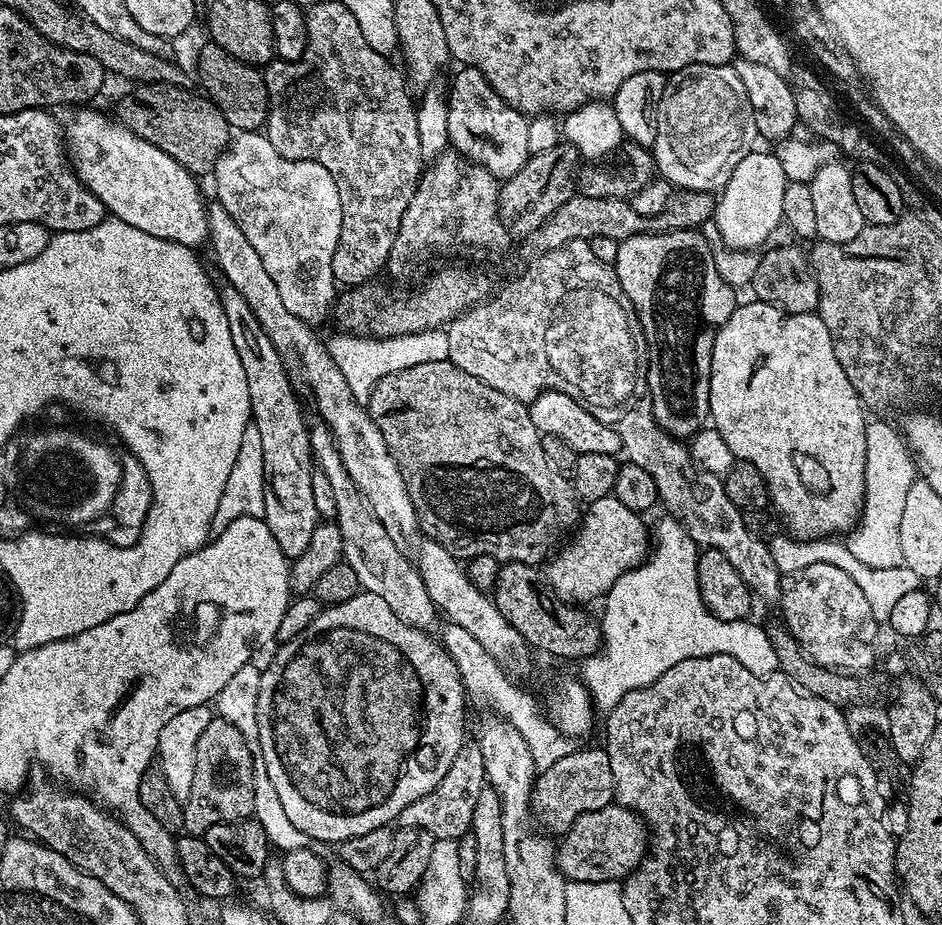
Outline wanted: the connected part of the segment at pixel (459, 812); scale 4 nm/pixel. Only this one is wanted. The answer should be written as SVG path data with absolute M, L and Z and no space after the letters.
M465 742L458 750L458 758L450 762L450 770L446 770L446 778L430 790L418 802L410 802L406 810L398 818L401 829L421 828L426 830L433 838L452 839L459 841L461 836L469 835L472 819L474 818L474 806L478 806L478 794L486 786L484 775L484 759L479 743Z

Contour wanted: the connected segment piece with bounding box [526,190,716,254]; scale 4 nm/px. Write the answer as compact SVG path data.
M682 190L675 193L658 215L638 215L629 199L586 198L579 194L571 196L565 204L558 206L554 214L534 235L527 237L526 244L533 248L533 253L549 252L569 244L571 240L592 241L594 237L610 238L619 241L625 236L639 232L668 232L674 229L697 229L713 219L715 215L715 197L708 192Z

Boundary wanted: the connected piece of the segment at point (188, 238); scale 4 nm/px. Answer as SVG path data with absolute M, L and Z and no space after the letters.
M80 106L68 121L63 121L62 132L66 137L66 151L72 165L72 171L82 184L102 202L102 206L115 219L130 222L138 230L146 230L156 238L166 238L182 246L196 250L208 237L208 204L196 185L197 177L185 170L170 154L158 150L150 142L138 138L125 124L117 122L111 115L103 116L95 112L92 106Z

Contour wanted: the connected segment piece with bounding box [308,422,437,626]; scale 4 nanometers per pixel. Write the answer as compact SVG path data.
M323 422L313 423L309 427L308 437L315 463L326 472L331 485L334 486L337 503L334 523L340 527L342 534L343 563L349 564L354 574L358 574L358 582L363 591L378 594L378 598L384 599L400 620L414 626L414 620L430 614L430 608L437 608L426 590L417 565L413 561L411 564L400 549L403 547L394 538L390 538L390 534L386 534L386 526L378 522L368 501L354 486L350 474L346 474L346 466L336 448L336 438L331 428Z

